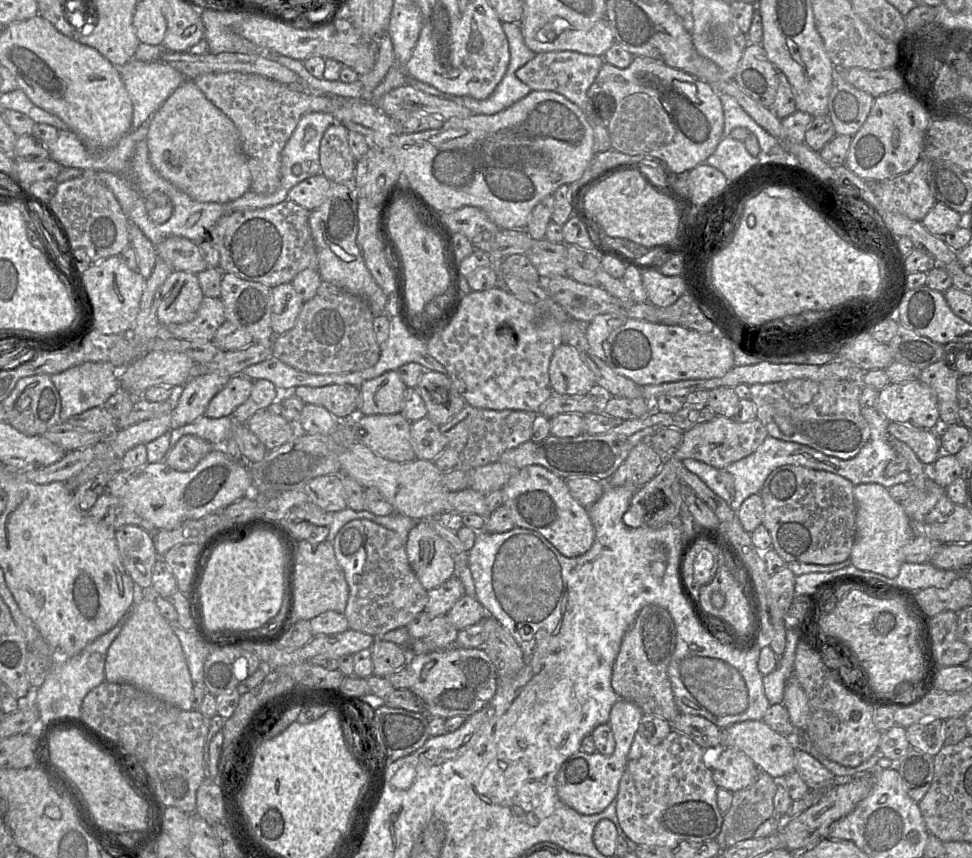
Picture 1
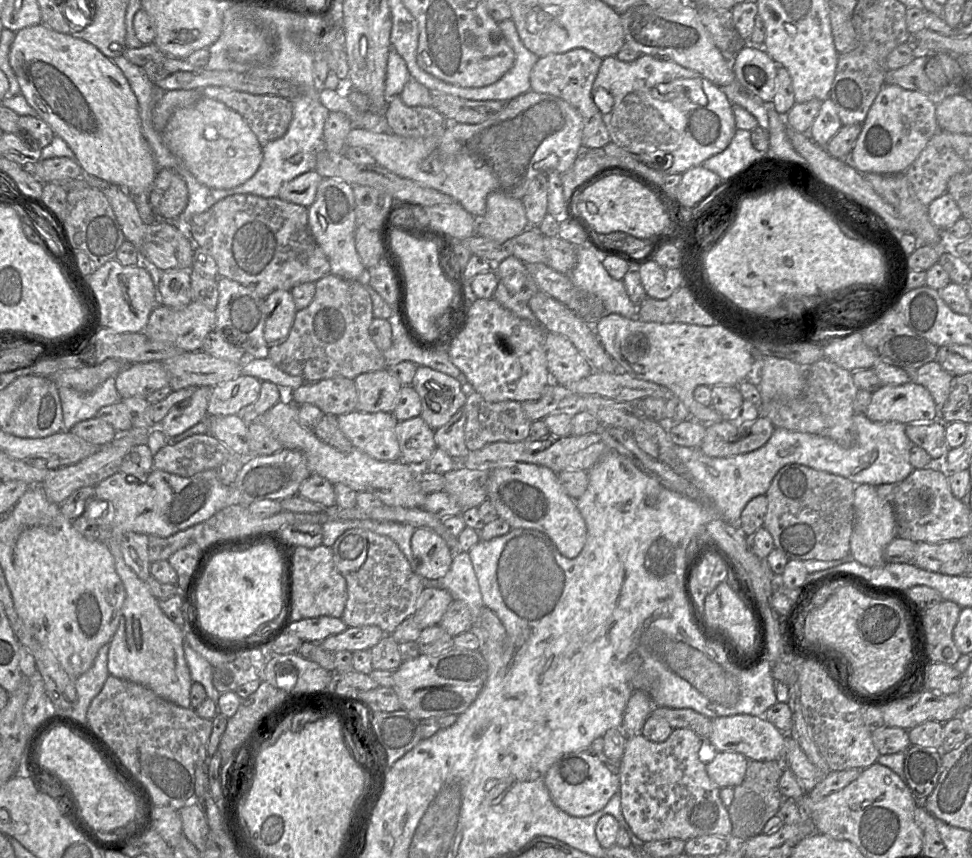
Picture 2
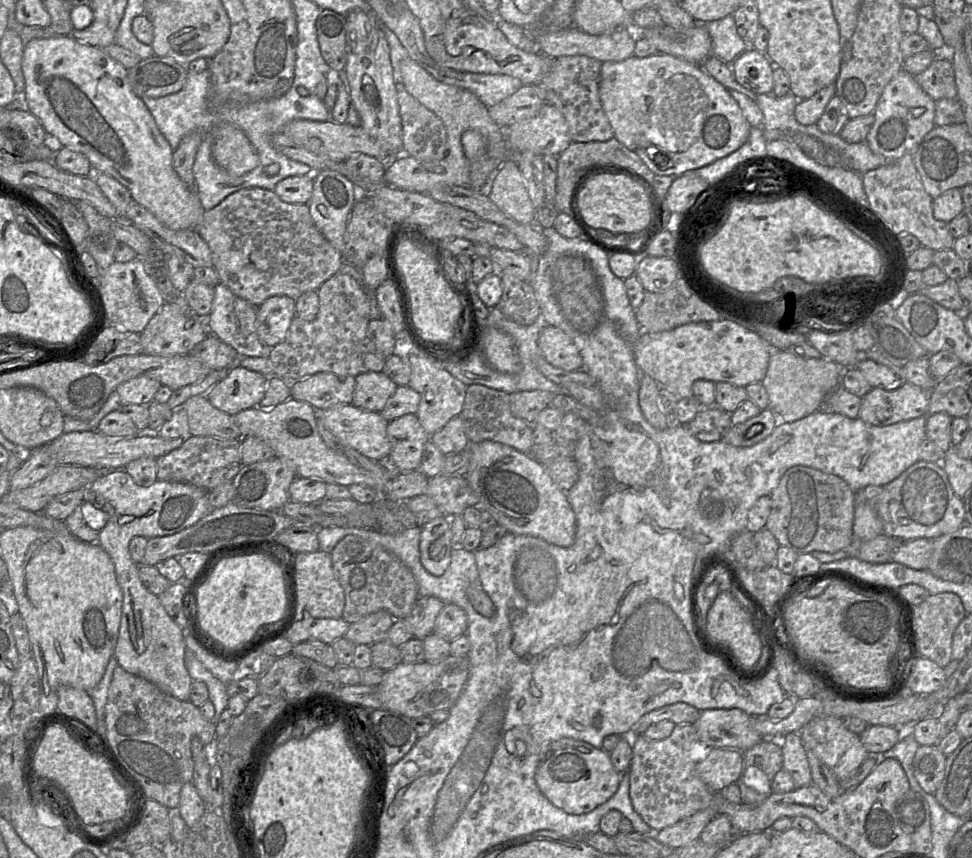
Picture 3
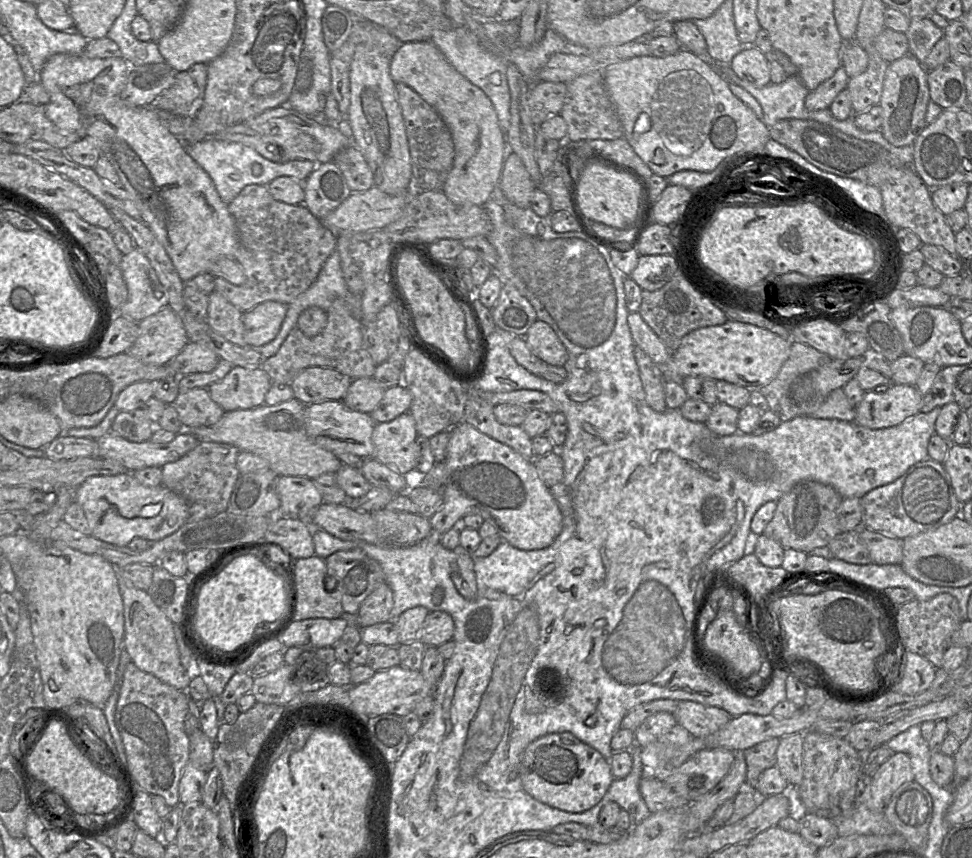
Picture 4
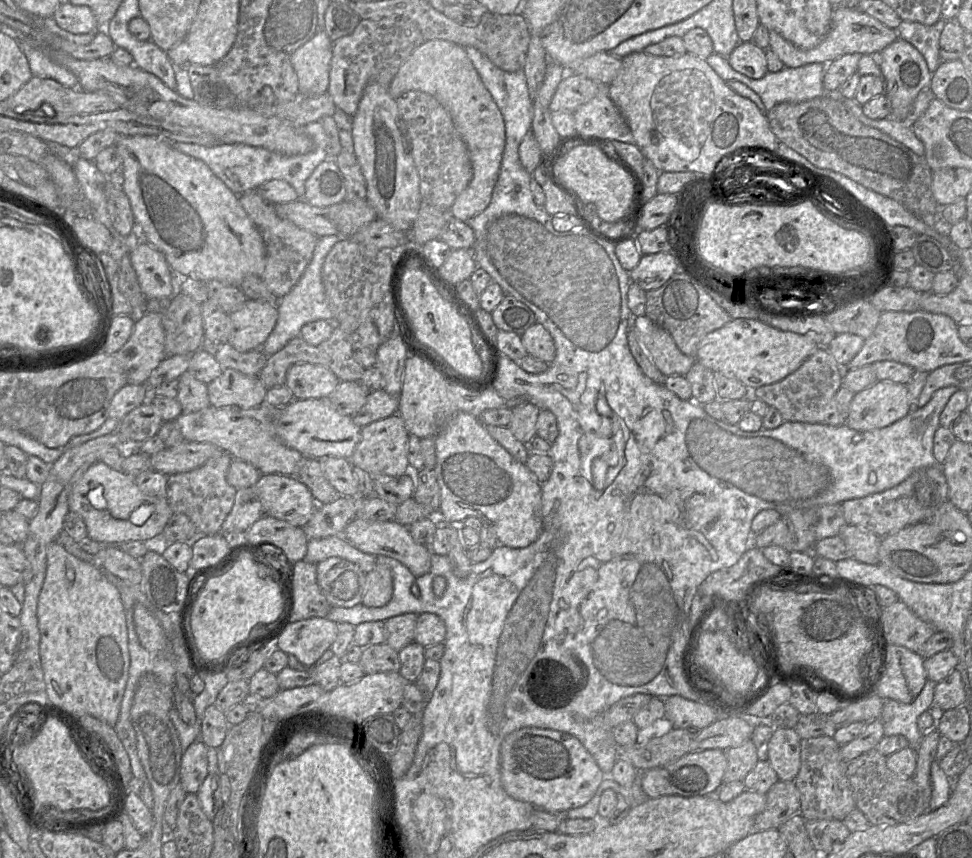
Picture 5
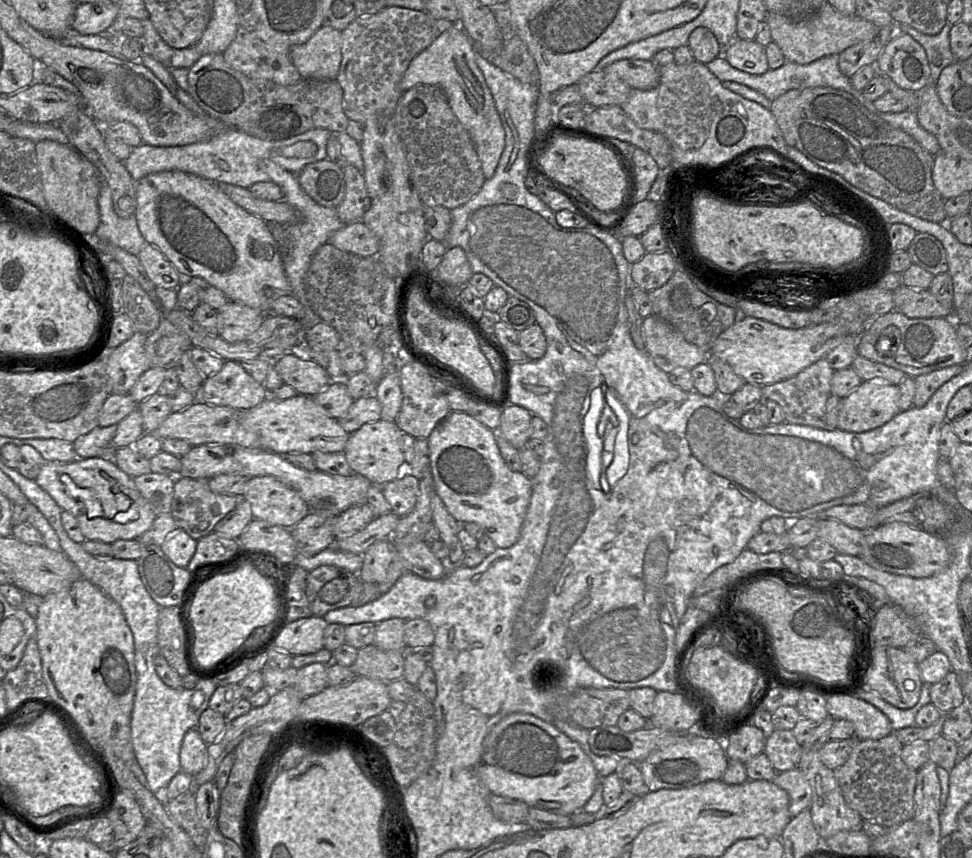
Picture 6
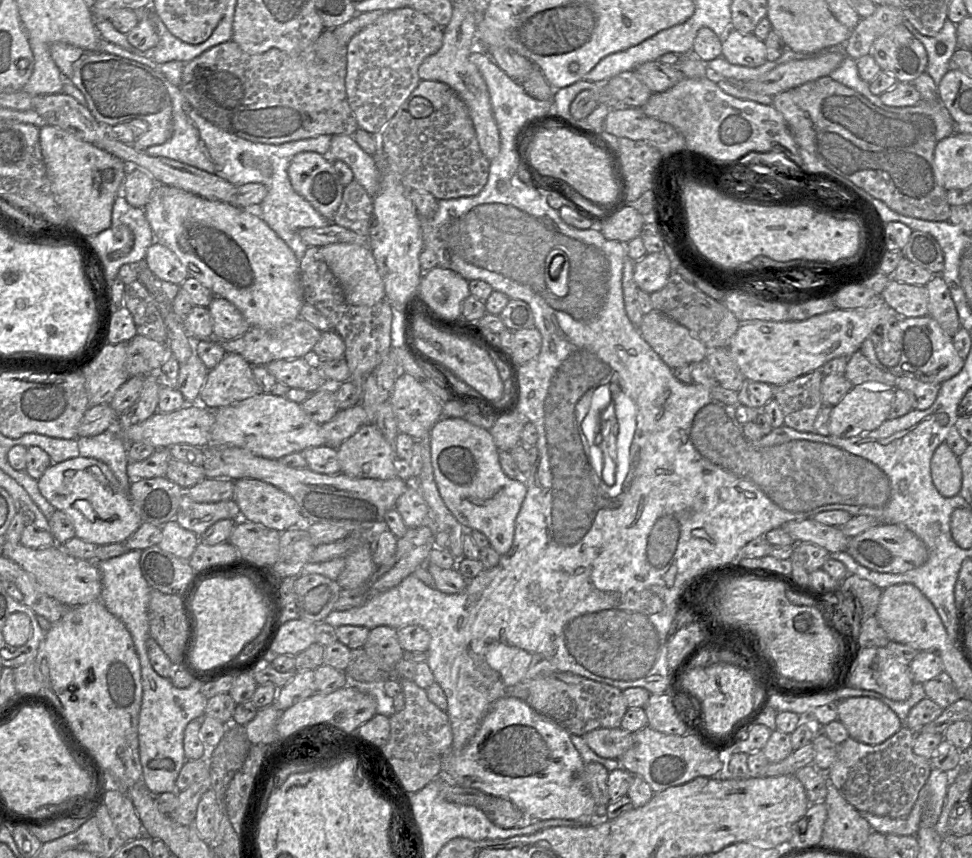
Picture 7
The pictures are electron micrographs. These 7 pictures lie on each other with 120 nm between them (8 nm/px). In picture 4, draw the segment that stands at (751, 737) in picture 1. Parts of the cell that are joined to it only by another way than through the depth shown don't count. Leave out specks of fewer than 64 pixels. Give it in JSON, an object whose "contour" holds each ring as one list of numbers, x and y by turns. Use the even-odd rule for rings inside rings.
{"contour":[[680,700,673,715,678,724,694,737,705,737,716,732,732,718,722,708,690,700]]}

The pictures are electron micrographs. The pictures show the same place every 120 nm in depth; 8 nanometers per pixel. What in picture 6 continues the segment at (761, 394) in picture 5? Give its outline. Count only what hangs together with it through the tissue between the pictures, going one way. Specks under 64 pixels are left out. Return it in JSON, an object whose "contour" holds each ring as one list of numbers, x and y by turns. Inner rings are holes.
{"contour":[[822,358,792,378,762,387,763,400,776,402,787,423,827,429,826,402,831,395,831,378,834,372,827,360]]}

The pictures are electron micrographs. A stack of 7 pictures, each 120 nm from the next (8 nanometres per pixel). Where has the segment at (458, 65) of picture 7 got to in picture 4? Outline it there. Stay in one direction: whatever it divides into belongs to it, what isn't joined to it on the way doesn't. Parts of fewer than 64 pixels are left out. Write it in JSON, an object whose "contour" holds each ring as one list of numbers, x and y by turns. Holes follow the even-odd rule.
{"contour":[[431,41,406,42,390,59,390,75,395,83,403,83,418,93,440,115,448,127,453,144,452,169,441,189,443,194,459,206,483,206,499,184,506,160,506,137,492,102,477,86,460,74]]}

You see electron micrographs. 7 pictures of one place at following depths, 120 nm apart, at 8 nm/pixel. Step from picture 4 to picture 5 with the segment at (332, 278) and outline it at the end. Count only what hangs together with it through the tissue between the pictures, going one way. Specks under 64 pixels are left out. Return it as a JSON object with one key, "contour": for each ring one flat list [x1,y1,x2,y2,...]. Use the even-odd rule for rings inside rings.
{"contour":[[339,235,318,238,312,259,299,281,282,298,278,300,278,319,276,325,261,349,268,356,280,351,291,339,300,335,302,327,313,321,329,320,334,322,334,314,327,299,322,282,324,260,332,247,341,239,350,238]]}

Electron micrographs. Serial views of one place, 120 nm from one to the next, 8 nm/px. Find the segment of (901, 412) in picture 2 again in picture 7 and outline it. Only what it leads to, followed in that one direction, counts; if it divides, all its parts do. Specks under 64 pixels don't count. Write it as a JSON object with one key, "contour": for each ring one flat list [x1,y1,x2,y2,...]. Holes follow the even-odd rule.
{"contour":[[865,382,852,389,832,407,829,421,830,435,840,438,851,438,877,429,888,419,888,414,894,399,894,388,883,385,880,390,869,390]]}

